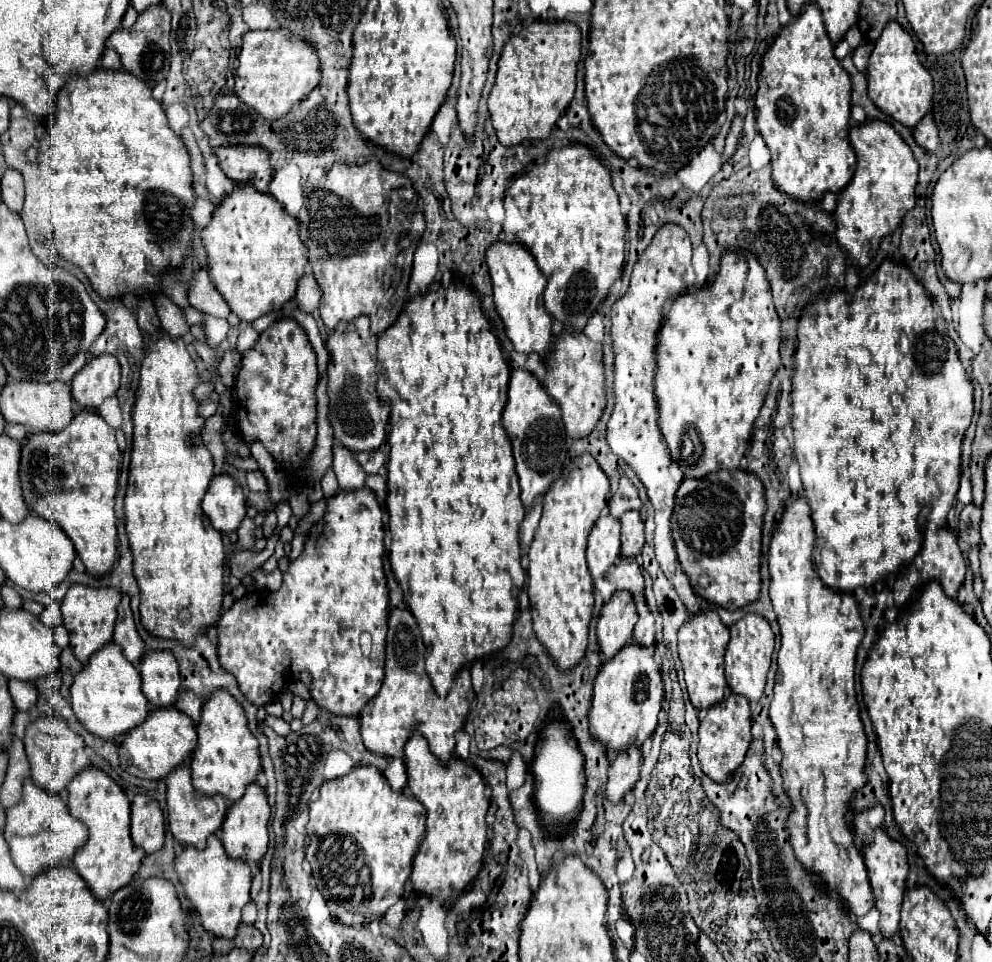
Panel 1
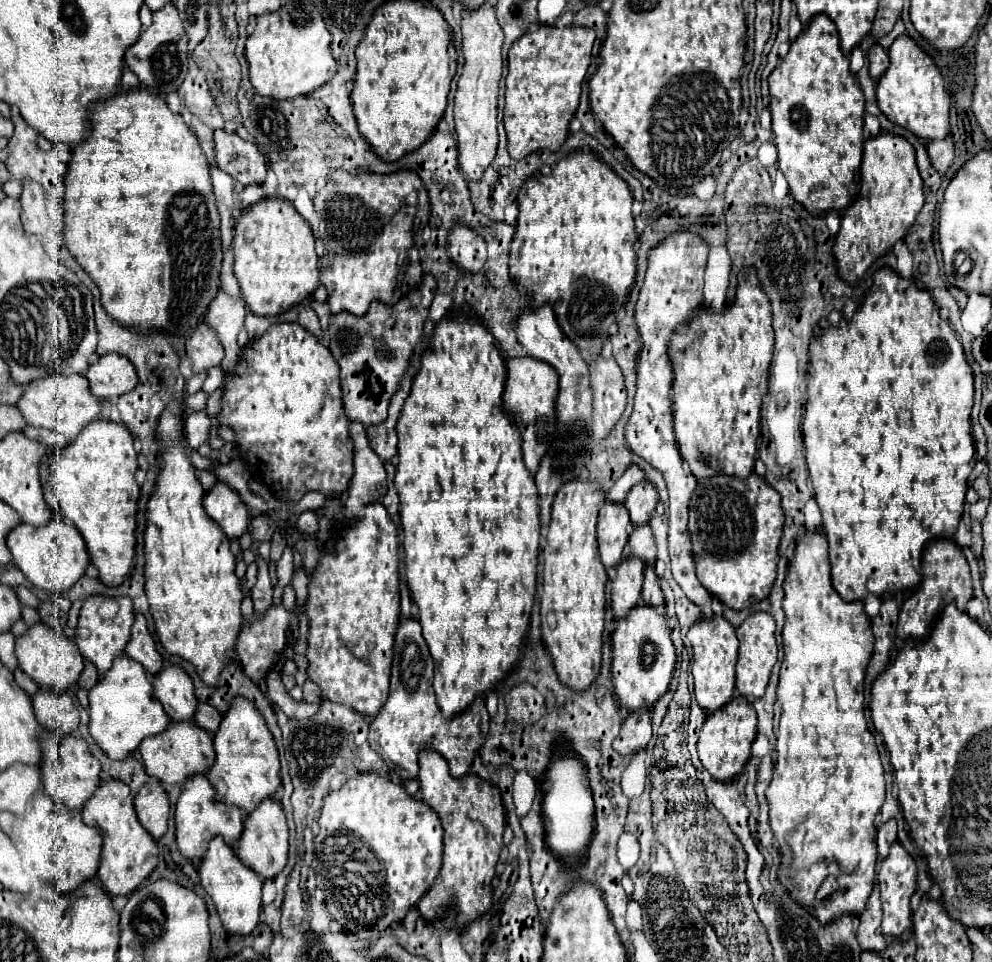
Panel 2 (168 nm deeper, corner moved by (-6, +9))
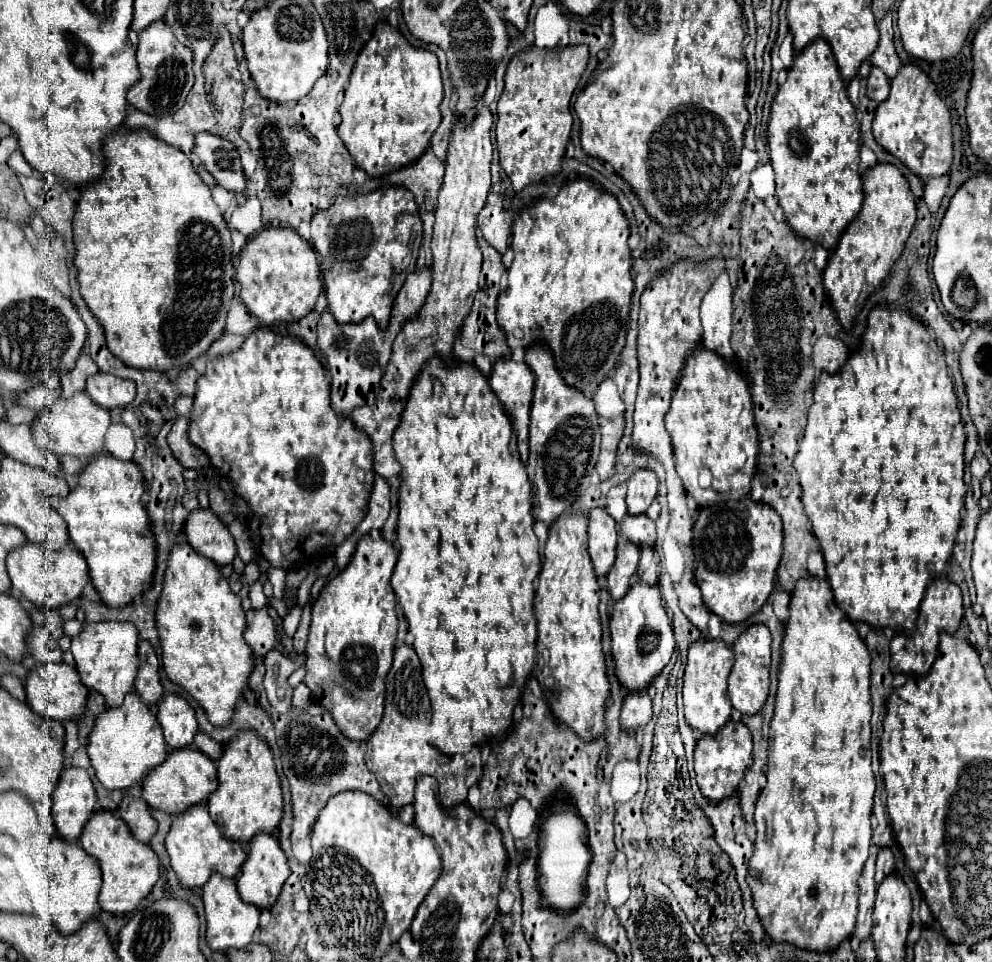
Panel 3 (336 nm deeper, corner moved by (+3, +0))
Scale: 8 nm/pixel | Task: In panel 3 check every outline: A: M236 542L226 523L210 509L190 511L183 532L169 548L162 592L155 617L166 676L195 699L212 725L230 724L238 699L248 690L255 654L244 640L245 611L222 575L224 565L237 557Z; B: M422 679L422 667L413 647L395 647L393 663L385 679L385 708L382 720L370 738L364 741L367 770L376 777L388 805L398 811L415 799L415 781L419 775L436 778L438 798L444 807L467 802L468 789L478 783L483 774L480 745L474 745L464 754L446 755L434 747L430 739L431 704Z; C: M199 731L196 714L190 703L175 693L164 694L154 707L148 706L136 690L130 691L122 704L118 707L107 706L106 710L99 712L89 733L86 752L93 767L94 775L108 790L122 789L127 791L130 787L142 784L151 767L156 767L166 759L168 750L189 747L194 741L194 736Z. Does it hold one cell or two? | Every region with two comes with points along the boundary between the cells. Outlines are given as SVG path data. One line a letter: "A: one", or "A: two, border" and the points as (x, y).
A: two, border (183, 532), (187, 542), (199, 554), (211, 558), (220, 567)
B: one
C: two, border (154, 707), (154, 714), (161, 726), (162, 735), (168, 749)

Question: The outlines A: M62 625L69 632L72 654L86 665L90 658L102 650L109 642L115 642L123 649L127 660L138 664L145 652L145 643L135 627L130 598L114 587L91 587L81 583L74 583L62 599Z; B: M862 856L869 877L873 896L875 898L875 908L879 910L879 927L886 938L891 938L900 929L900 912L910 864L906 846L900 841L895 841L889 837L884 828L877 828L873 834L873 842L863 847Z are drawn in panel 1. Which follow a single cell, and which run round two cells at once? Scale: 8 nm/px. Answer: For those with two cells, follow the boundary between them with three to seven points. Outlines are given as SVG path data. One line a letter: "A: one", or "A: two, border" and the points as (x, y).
A: two, border (121, 593), (116, 610), (117, 616), (113, 627), (112, 641)
B: one

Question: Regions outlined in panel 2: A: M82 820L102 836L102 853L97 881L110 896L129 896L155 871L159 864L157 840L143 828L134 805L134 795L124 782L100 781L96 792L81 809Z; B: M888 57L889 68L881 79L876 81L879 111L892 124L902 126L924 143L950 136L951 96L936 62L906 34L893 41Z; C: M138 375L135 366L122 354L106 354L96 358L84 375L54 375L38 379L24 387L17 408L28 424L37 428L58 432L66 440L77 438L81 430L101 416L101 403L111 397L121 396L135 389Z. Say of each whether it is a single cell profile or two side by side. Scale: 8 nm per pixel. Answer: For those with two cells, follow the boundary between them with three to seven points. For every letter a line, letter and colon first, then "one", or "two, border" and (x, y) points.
A: one
B: one
C: two, border (85, 374), (89, 389), (102, 400)

